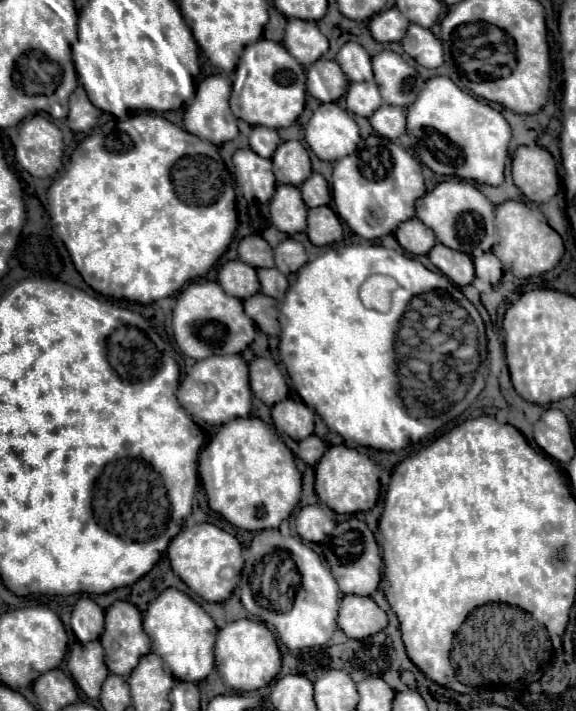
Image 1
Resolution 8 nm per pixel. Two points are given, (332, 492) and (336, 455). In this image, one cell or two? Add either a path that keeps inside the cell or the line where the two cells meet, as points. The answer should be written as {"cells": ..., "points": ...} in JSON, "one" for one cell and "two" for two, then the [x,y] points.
{"cells":"one","points":[[334,484]]}

